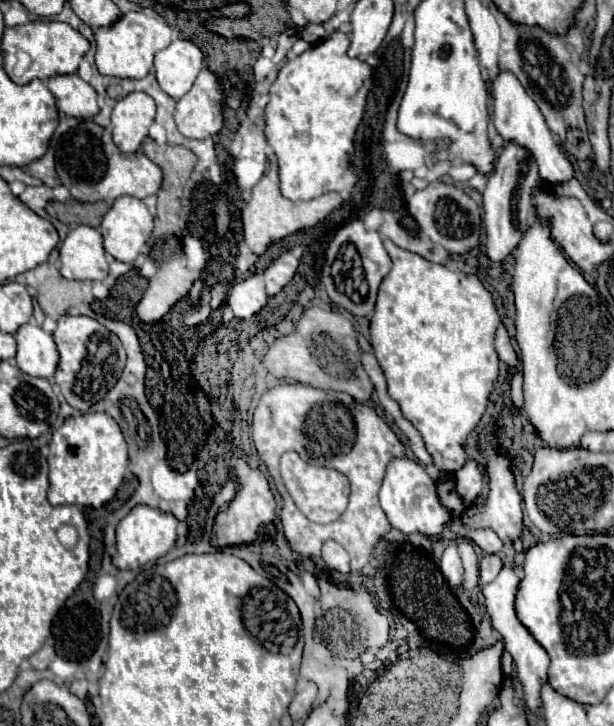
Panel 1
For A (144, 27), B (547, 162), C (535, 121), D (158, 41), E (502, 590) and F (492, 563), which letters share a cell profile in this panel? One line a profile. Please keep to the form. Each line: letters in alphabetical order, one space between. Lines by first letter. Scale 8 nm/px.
A D
B C
E
F

